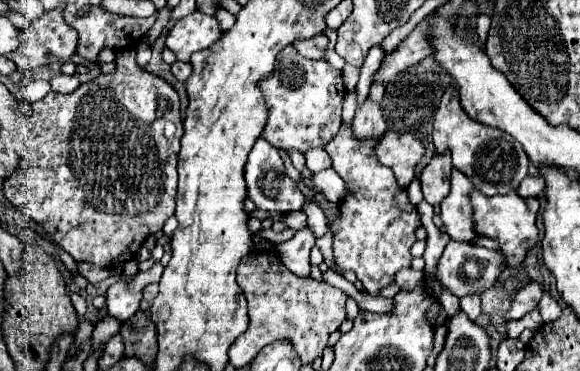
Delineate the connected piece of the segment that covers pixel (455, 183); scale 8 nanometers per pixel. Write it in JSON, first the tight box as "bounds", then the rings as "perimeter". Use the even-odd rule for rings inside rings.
{"bounds":[442,171,478,241],"perimeter":[[[452,171],[452,189],[450,195],[444,199],[442,203],[442,221],[446,227],[446,233],[454,239],[454,241],[474,241],[478,235],[478,231],[474,229],[474,221],[472,221],[472,203],[470,203],[470,191],[472,191],[472,183],[468,183],[468,179],[464,179],[464,175],[460,175],[460,171]]]}

